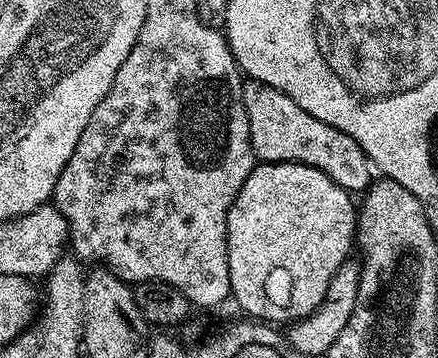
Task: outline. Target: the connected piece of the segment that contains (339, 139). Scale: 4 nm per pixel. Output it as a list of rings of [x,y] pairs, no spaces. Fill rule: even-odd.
[[[248,80],[244,86],[244,109],[250,130],[252,155],[257,161],[269,164],[309,164],[322,170],[322,174],[326,174],[335,184],[346,189],[349,194],[363,193],[369,187],[370,161],[368,155],[362,150],[362,146],[358,146],[358,142],[354,142],[354,138],[350,138],[350,134],[346,134],[326,122],[320,122],[318,118],[314,118],[314,114],[306,114],[306,110],[302,110],[302,106],[298,106],[298,102],[294,102],[294,98],[282,94],[282,90],[271,88],[257,80]]]

